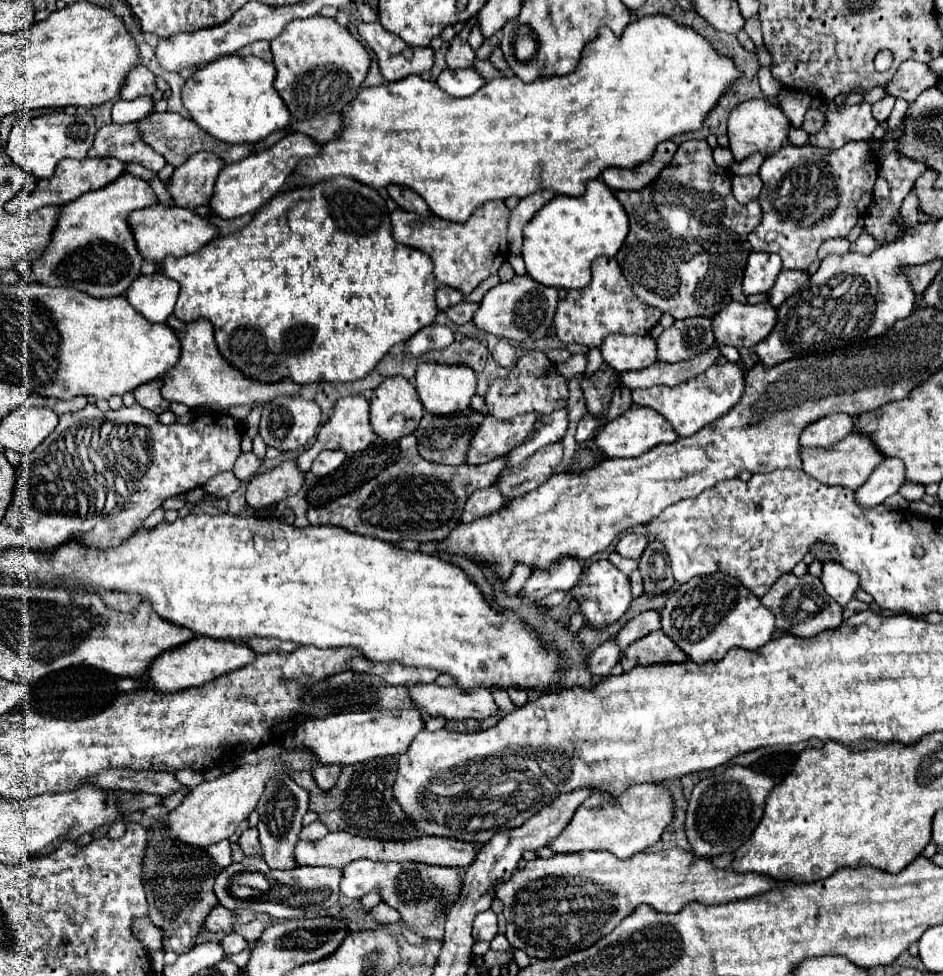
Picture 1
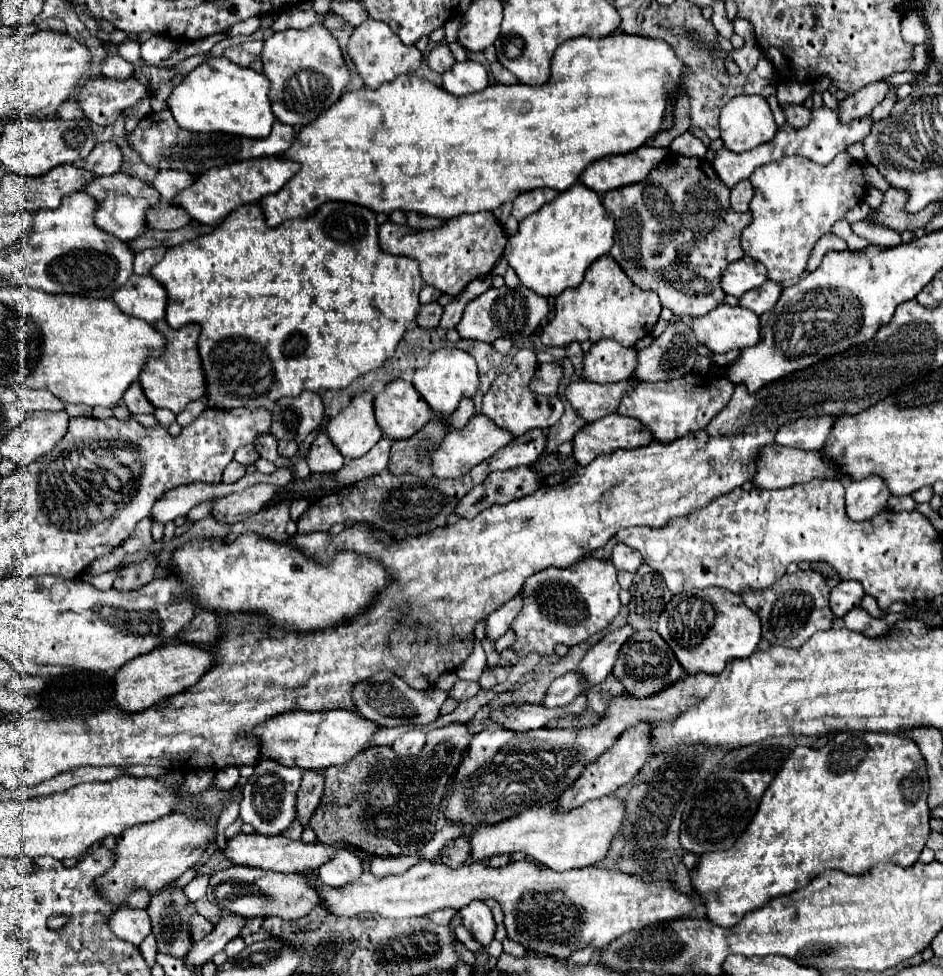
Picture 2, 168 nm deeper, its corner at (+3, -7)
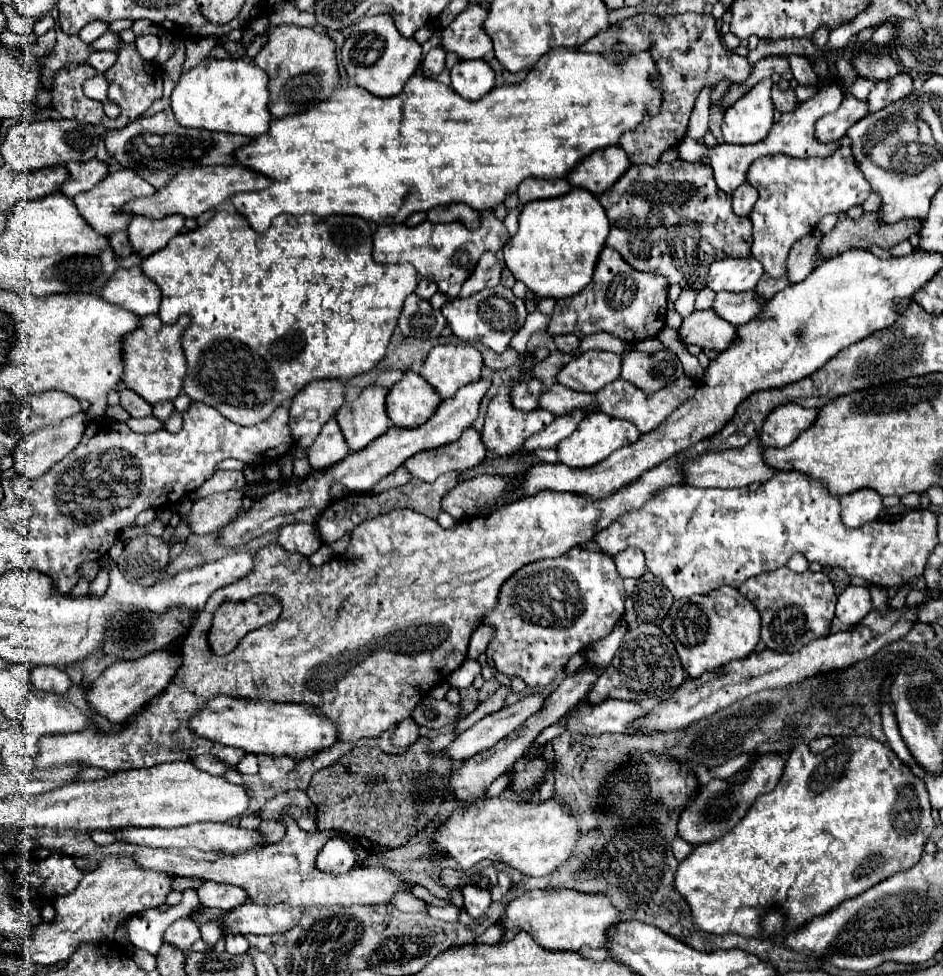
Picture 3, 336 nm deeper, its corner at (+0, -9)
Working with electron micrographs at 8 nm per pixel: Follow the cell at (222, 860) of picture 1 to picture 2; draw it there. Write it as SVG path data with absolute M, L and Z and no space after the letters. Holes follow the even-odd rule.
M196 876L190 884L184 886L184 894L192 896L192 902L198 902L200 898L206 896L206 888L208 888L208 876Z

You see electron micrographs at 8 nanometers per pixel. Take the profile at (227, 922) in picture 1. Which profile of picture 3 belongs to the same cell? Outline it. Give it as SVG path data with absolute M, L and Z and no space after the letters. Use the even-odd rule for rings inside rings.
M179 918L175 920L167 930L165 930L165 936L163 940L173 944L173 946L179 946L183 952L189 952L193 942L197 942L201 938L201 932L199 932L199 926L191 920L191 918Z

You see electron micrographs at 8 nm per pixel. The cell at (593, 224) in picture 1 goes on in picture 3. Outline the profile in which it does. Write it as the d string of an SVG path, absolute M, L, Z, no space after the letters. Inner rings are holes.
M581 188L549 200L537 200L523 206L519 230L507 242L505 264L539 298L573 298L593 278L595 262L605 248L609 220L597 198Z

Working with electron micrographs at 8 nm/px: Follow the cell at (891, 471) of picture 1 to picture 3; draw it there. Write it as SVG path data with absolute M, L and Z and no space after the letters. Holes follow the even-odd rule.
M861 488L841 498L841 520L845 520L845 526L849 528L857 528L865 522L877 520L881 510L883 496L871 488Z

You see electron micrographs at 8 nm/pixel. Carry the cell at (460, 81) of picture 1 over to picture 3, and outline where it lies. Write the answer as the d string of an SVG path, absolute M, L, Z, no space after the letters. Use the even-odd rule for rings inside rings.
M461 60L451 68L451 86L467 100L479 100L495 86L495 72L485 60Z

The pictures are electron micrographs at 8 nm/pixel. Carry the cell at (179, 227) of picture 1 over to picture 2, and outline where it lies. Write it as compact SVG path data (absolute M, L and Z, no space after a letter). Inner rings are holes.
M126 172L94 178L90 184L86 184L84 192L90 194L96 202L96 226L120 238L122 242L130 242L146 230L146 210L154 206L154 202L158 202L160 198L152 186L144 184L140 178Z

